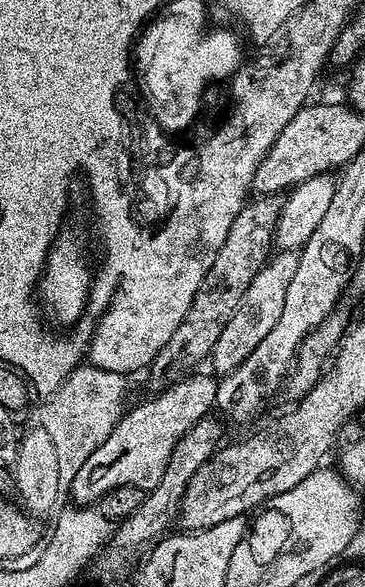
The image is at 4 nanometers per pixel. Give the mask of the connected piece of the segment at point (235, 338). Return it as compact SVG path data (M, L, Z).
M279 250L274 256L268 257L263 267L249 280L249 288L245 288L245 296L241 296L241 304L233 316L229 316L229 324L225 324L221 336L217 336L217 344L211 350L209 366L216 375L232 374L240 364L265 340L265 335L273 329L273 324L281 320L281 312L285 308L285 291L293 280L293 272L297 272L299 254L293 250Z

